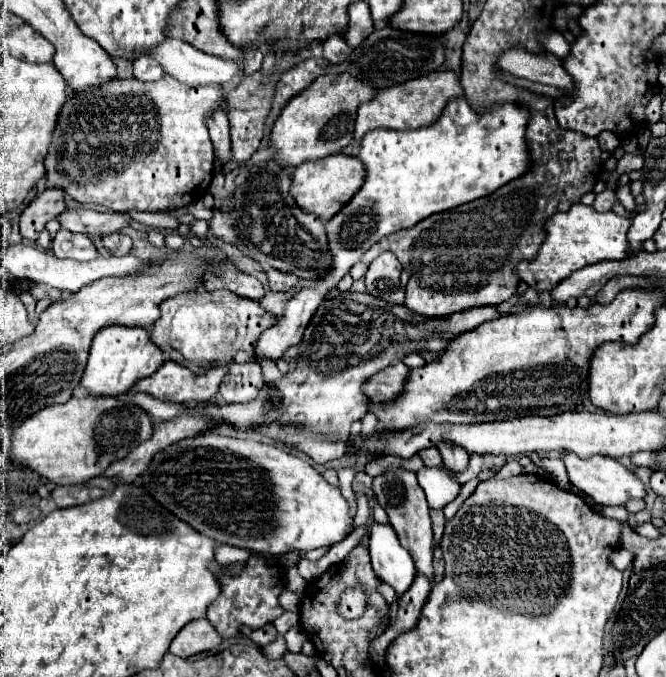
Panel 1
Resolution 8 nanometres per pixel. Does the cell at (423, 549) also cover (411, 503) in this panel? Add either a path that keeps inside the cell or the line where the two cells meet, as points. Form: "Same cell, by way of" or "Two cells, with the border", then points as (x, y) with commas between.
Same cell, by way of (413, 545)

